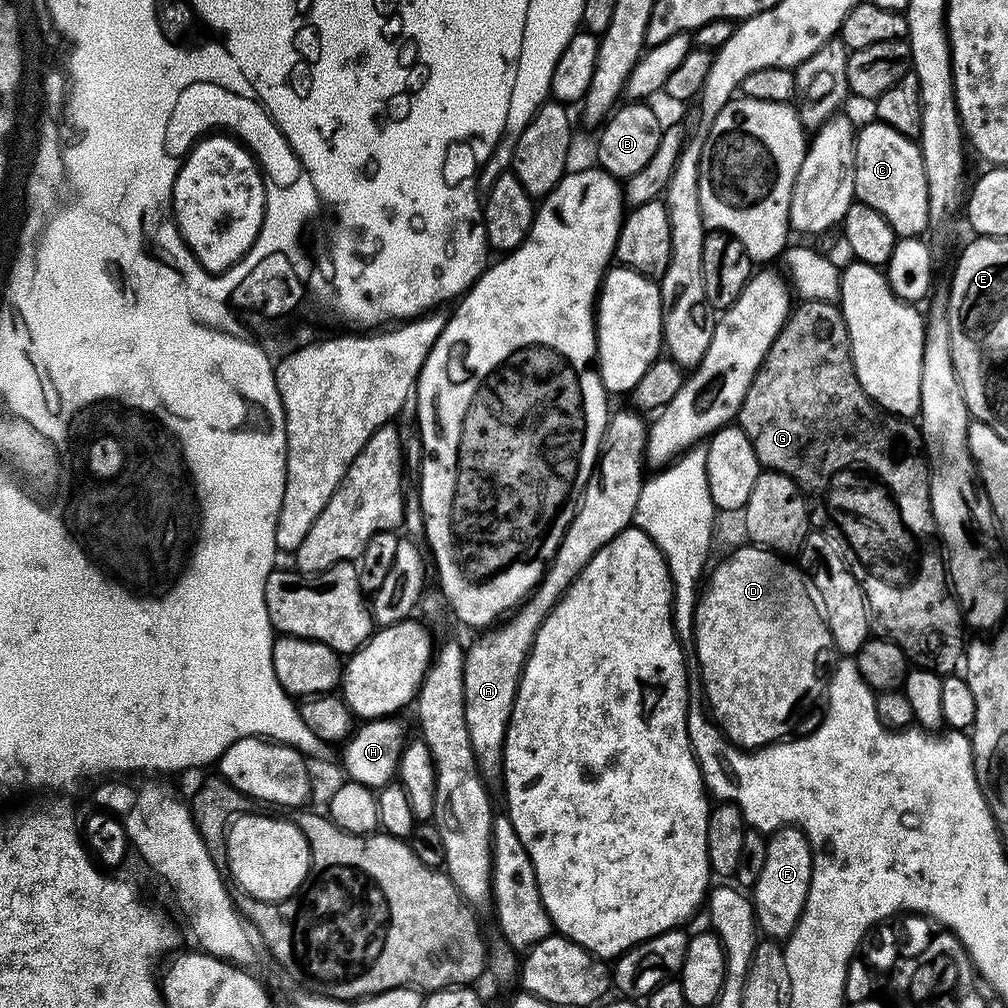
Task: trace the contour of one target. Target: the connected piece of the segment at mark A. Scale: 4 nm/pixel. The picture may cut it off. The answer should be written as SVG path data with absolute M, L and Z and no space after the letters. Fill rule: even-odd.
M613 411L609 415L604 443L596 458L596 469L586 482L574 518L554 558L548 563L540 585L507 619L477 635L480 637L472 645L467 645L464 653L466 734L470 734L470 746L474 750L480 779L485 782L499 781L503 777L504 743L510 714L514 710L514 698L518 694L520 676L542 622L546 622L554 606L564 597L564 592L575 582L576 575L586 567L590 558L594 558L594 554L598 554L606 542L613 540L633 523L640 491L646 479L645 444L649 425L640 417L643 415L639 411L631 411Z

